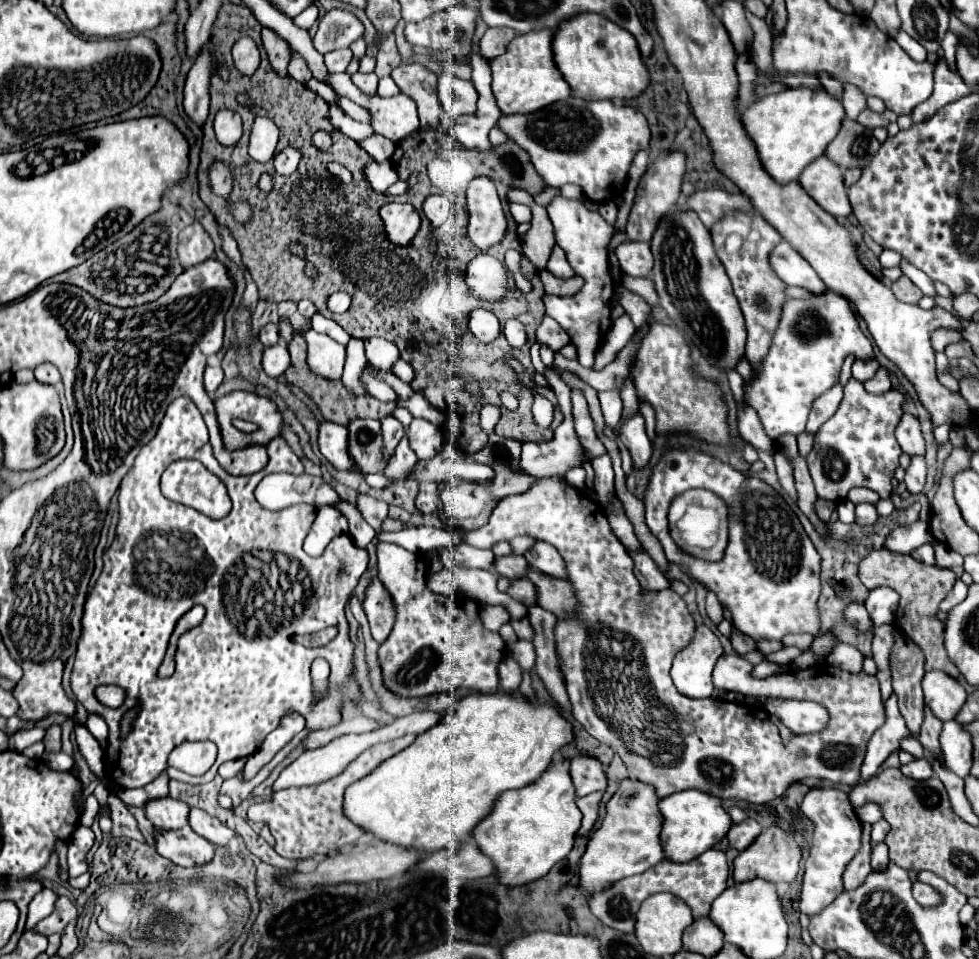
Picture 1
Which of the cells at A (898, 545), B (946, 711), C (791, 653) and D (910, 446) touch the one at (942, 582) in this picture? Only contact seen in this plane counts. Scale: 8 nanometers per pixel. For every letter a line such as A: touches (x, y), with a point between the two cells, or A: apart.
A: touches (896, 552)
B: touches (942, 672)
C: apart
D: apart

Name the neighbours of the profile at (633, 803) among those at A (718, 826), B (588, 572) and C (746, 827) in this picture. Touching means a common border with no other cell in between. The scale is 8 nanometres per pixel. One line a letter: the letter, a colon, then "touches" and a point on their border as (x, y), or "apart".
A: touches (660, 828)
B: touches (646, 783)
C: apart

